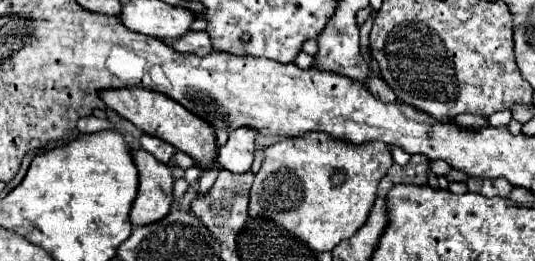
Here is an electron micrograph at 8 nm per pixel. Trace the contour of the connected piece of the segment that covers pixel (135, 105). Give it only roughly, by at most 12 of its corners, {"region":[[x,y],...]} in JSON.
{"region":[[143,87],[99,97],[147,135],[207,167],[215,131],[167,95]]}

